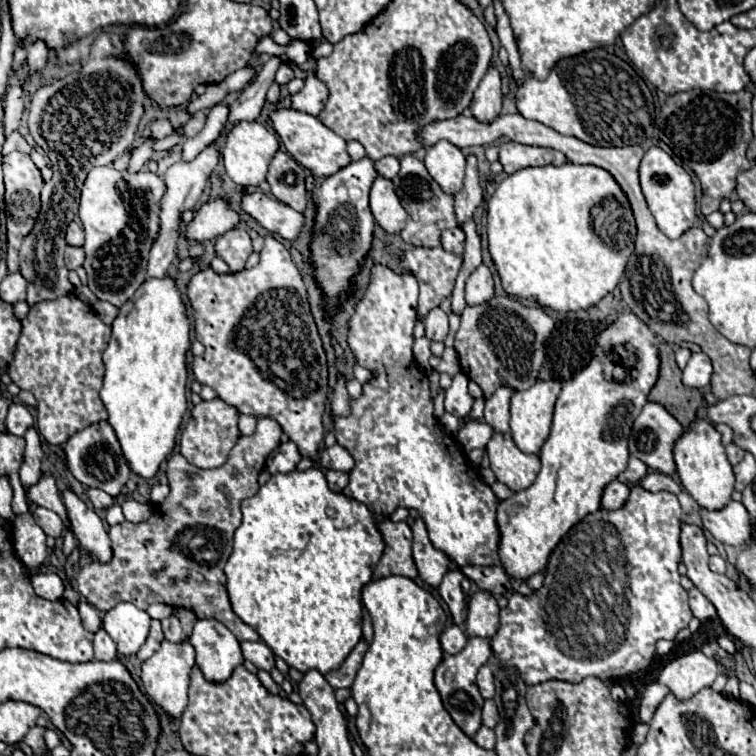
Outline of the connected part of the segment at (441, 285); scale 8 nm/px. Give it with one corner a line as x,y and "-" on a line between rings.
410,247
400,253
400,265
412,273
420,285
416,315
418,319
424,319
430,309
450,297
462,259
442,247

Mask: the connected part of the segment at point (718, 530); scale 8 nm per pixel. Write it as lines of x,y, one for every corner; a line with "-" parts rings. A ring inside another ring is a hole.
730,501
720,511
702,509
702,521
704,521
704,529
708,529
714,535
714,539
718,539
724,545
742,547
754,535
750,513
742,503
736,501

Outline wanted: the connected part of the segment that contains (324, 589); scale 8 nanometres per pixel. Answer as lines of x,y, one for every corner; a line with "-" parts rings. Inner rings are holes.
310,467
308,471
290,471
290,473
276,473
272,475
272,479
260,487
260,491
250,497
250,499
244,499
242,501
242,523
240,527
236,529
234,533
234,549
232,549
232,555
224,567
224,573
226,573
226,589
228,589
228,595
230,595
230,603
232,603
232,609
234,613
246,623
250,625
254,631
258,631
260,639
274,651
274,655
282,657
290,667
298,669
300,673
306,673
310,669
316,669
320,671
322,675
338,669
344,659
348,657
348,653
356,647
356,643
360,641
360,635
362,635
362,607
360,607
360,593
362,593
362,587
372,579
372,571
376,567
376,563
380,561
382,557
382,551
384,551
384,541
382,541
382,535
376,527
376,521
370,513
370,509
366,505
362,505
360,501
354,501
342,493
334,493
328,489
328,483
326,483
326,477
320,469
316,467
-
326,509
336,509
336,517
328,517
326,515

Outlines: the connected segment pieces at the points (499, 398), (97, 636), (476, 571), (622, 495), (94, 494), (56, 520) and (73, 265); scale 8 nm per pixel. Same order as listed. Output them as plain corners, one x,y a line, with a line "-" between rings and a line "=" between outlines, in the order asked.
500,387
490,399
486,399
486,409
484,409
484,419
486,423
494,429
494,433
508,433
508,421
510,421
510,397
512,389
=
104,629
94,633
94,653
98,661
114,661
116,659
116,645
=
462,567
460,569
470,581
474,581
482,591
488,591
492,595
506,595
512,591
510,577
502,567
=
612,481
606,485
604,495
602,495
602,507
604,509
620,509
626,503
626,497
630,495
630,489
620,483
620,481
=
88,489
86,491
86,495
88,495
88,499
92,501
92,505
94,505
94,509
108,509
108,507
112,507
114,505
114,499
108,495
108,493
104,493
102,489
=
38,507
32,515
34,515
34,521
42,527
42,531
44,531
46,535
60,537
60,533
62,533
62,529
64,529
64,523
62,523
62,519
60,519
54,511
50,511
50,509
46,509
46,507
=
68,245
66,253
64,253
64,263
68,269
78,269
84,263
84,249

